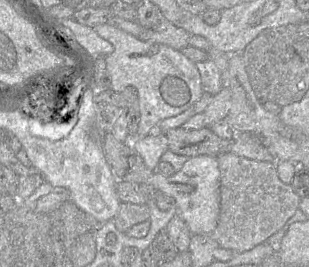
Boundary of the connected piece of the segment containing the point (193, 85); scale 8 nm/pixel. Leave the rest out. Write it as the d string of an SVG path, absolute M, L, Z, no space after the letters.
M106 23L95 26L94 30L113 45L113 52L105 56L111 90L118 93L126 88L137 90L140 109L137 138L155 132L160 121L182 113L202 97L204 91L200 73L195 63L180 50L161 43L143 41Z

